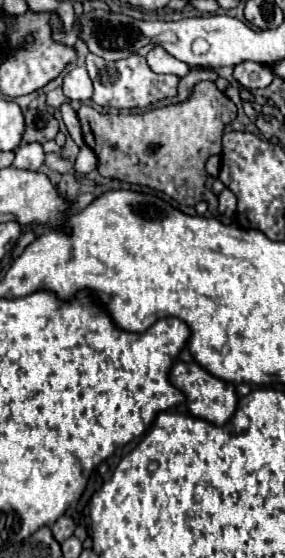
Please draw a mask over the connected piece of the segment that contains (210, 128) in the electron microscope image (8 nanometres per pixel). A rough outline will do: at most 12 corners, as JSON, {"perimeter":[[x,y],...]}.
{"perimeter":[[212,81],[144,115],[78,109],[102,177],[178,203],[204,167],[236,105]]}

